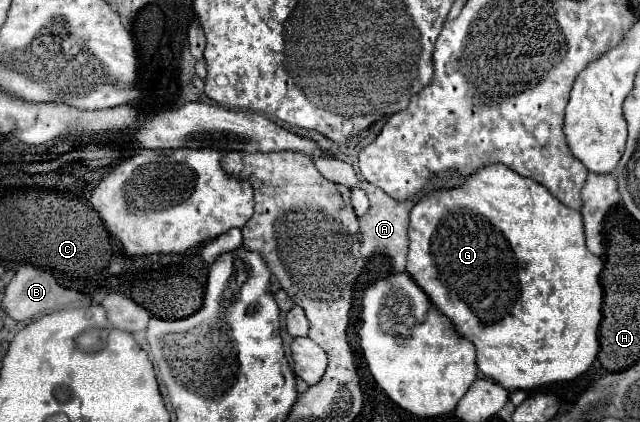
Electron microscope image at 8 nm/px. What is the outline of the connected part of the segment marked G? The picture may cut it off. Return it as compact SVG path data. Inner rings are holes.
M503 163L487 165L477 169L473 175L463 177L463 181L451 189L437 189L425 195L421 201L417 201L409 215L409 263L407 271L415 279L415 283L427 291L429 299L439 307L441 313L445 313L449 319L453 319L457 331L463 337L469 337L473 345L477 347L477 367L485 377L495 379L505 389L535 389L549 383L559 381L571 381L585 373L595 357L597 357L597 331L601 323L601 303L603 303L603 289L599 285L599 273L603 269L603 259L589 253L585 247L585 235L583 235L583 223L581 213L575 209L569 209L567 205L559 203L555 195L547 191L547 187L535 183L533 179L527 179L513 169L509 169Z

